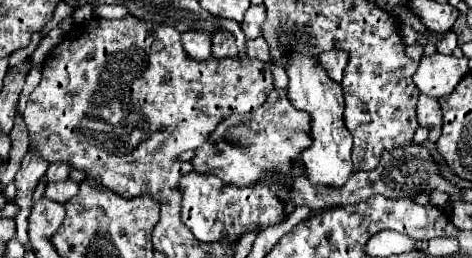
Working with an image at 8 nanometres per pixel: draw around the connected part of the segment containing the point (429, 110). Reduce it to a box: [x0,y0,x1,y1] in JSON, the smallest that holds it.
[417,95,443,141]

